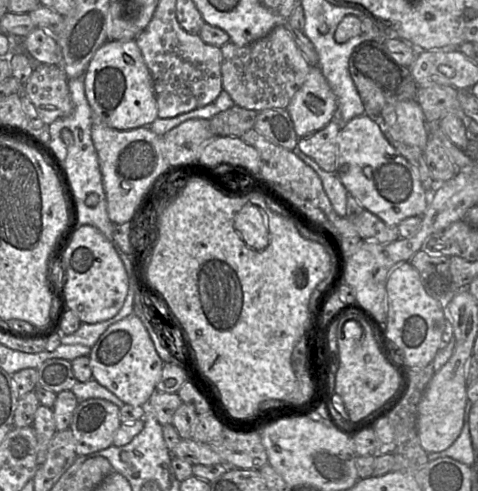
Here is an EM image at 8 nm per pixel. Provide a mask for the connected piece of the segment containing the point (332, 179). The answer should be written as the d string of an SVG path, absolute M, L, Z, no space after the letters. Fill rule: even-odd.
M298 148L293 149L293 152L318 174L333 210L340 217L344 217L346 214L348 192L336 173L323 170L312 158L302 153Z

